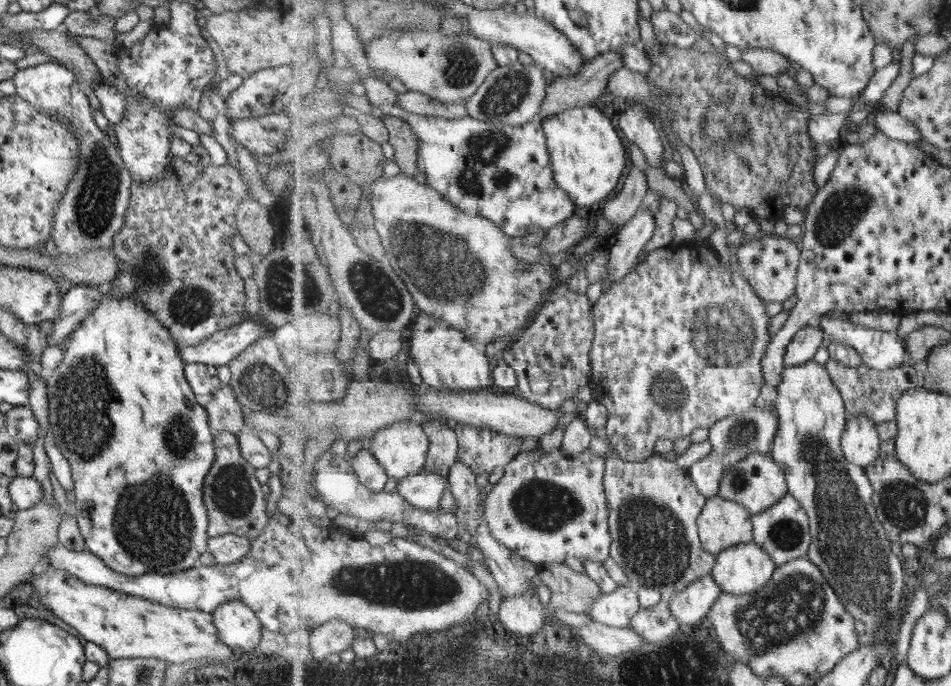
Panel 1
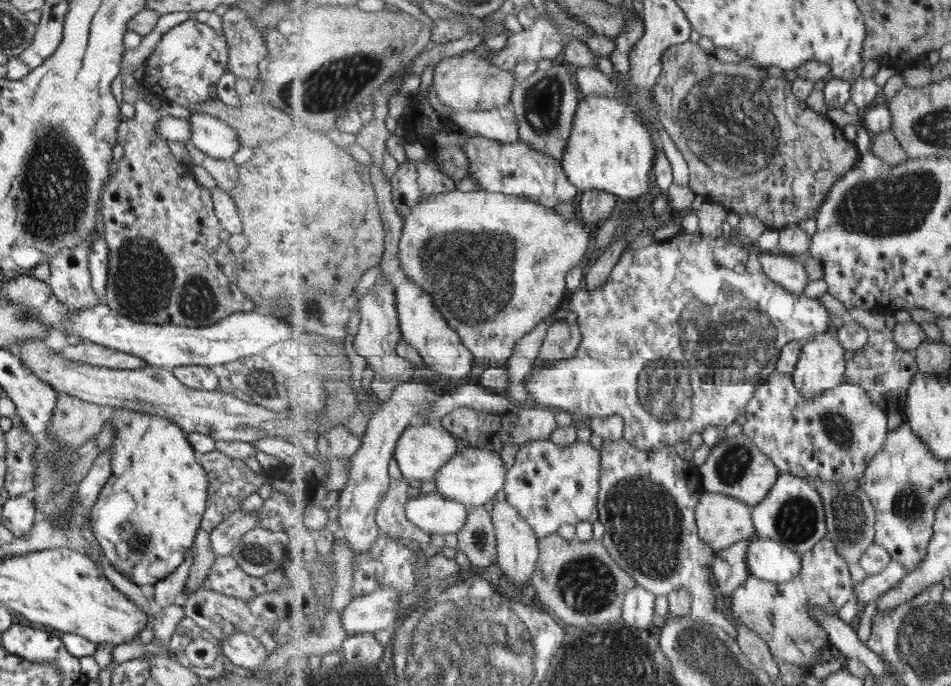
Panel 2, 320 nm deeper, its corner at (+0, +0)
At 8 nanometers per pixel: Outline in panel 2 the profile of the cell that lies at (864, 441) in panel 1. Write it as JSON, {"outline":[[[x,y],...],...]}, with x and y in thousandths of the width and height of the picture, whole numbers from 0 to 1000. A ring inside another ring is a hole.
{"outline":[[[818,539],[812,542],[808,557],[796,567],[785,590],[783,605],[784,617],[775,628],[790,638],[800,659],[809,663],[821,690],[850,698],[854,706],[857,706],[857,700],[866,700],[872,706],[889,706],[896,700],[903,703],[918,669],[930,656],[937,631],[935,601],[916,580],[910,564],[887,557],[852,582],[834,557],[833,545]]]}

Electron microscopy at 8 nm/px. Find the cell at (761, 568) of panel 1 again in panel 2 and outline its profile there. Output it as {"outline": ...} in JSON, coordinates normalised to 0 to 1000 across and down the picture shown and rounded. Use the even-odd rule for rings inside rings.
{"outline":[[[795,781],[787,802],[785,822],[798,847],[829,848],[844,828],[843,808],[819,787]]]}

